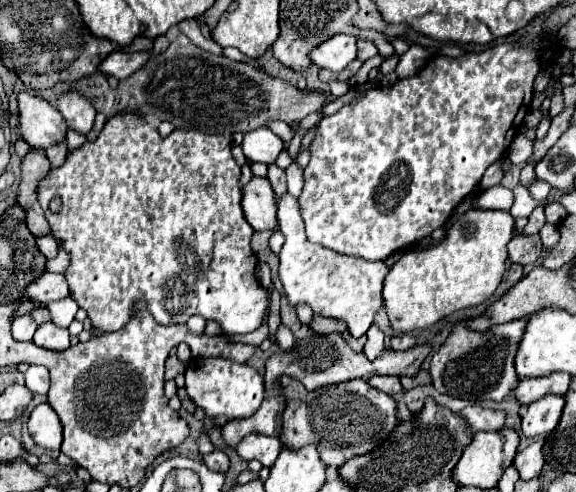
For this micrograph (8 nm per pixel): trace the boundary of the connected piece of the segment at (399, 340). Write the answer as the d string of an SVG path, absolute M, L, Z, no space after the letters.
M404 333L404 335L394 335L392 339L390 339L390 347L394 349L394 351L406 351L406 349L410 349L414 343L416 343L416 339L414 339L414 335L410 335L410 333Z

